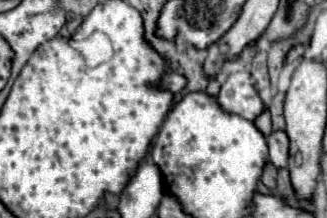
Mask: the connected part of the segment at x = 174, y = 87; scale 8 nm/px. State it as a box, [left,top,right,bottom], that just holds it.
[159,72,187,94]

